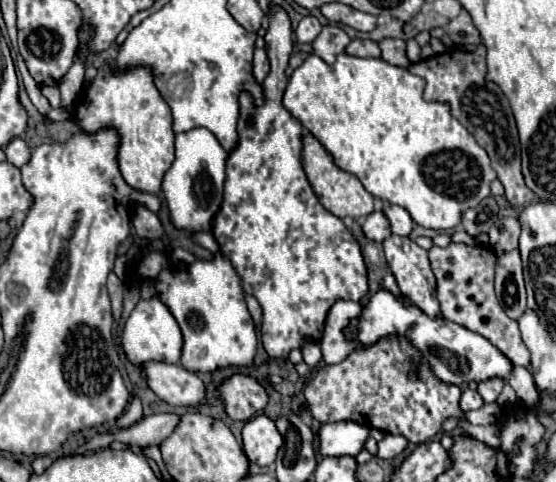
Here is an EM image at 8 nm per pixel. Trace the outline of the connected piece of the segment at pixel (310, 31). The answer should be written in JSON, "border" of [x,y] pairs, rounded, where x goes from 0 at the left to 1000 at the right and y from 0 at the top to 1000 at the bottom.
{"border":[[[549,33],[549,37],[538,46],[534,62],[531,62],[534,87],[563,87],[563,83],[574,75],[577,58],[581,58],[581,54],[577,54],[577,46],[574,46],[567,33]]]}

